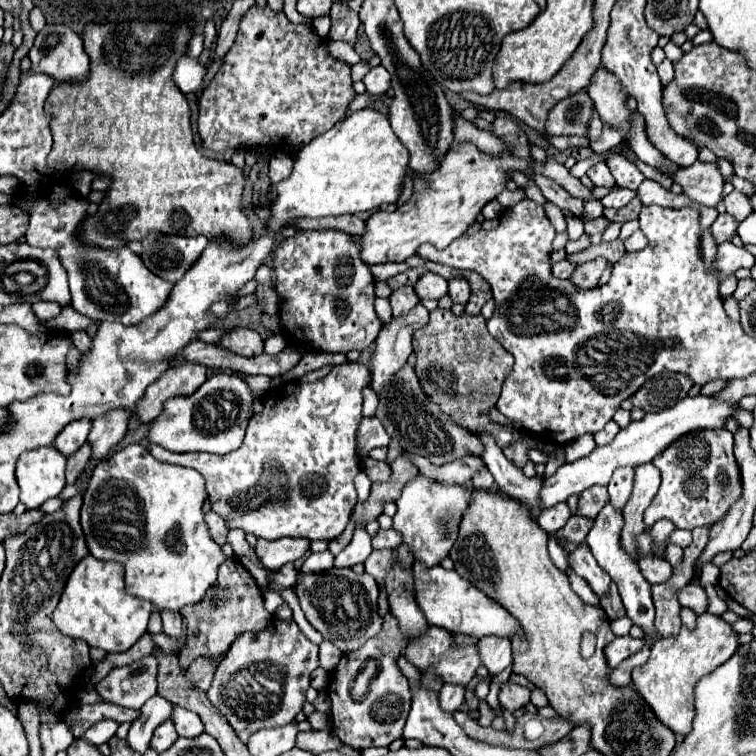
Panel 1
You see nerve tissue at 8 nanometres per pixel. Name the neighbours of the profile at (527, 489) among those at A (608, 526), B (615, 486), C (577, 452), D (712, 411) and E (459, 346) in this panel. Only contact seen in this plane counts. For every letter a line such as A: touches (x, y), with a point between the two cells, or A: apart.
A: apart
B: apart
C: apart
D: touches (540, 490)
E: touches (488, 433)

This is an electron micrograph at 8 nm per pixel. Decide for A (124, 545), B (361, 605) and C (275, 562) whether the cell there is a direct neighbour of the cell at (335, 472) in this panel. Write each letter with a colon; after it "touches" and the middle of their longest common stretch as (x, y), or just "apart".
A: touches (183, 466)
B: apart
C: touches (285, 536)

